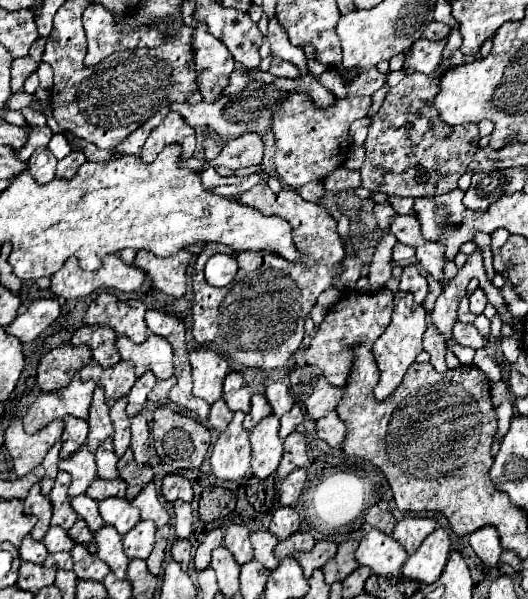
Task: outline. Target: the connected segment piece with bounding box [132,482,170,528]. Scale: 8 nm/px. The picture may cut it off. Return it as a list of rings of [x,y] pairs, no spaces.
[[[152,482],[146,484],[146,488],[132,500],[132,506],[136,506],[140,510],[142,520],[152,520],[156,524],[156,528],[162,528],[170,522],[170,514],[160,504],[156,486]]]

